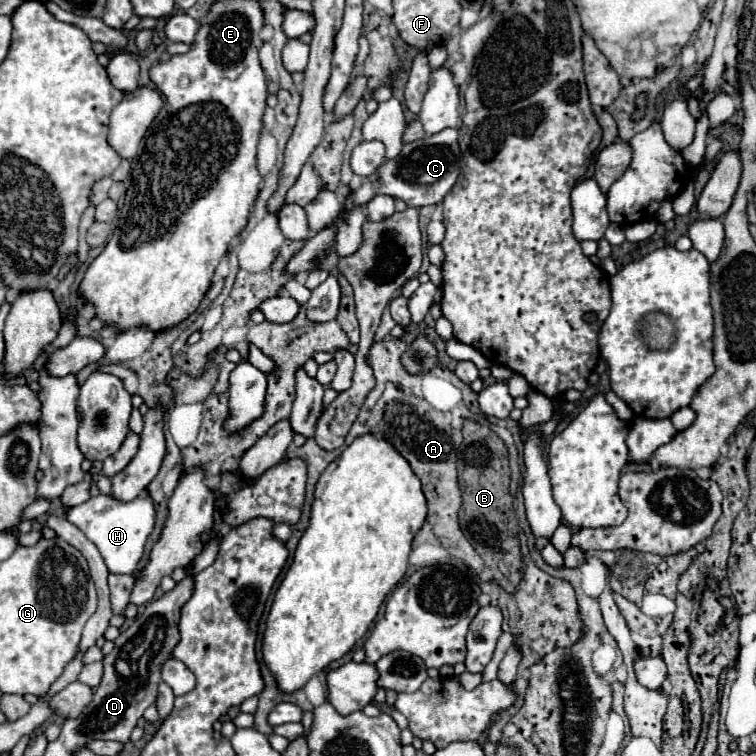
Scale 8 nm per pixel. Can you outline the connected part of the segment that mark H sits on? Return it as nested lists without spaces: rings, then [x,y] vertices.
[[[99,494],[95,498],[89,498],[85,504],[69,508],[65,518],[77,528],[81,528],[81,532],[85,532],[85,536],[97,546],[109,572],[113,574],[133,574],[133,570],[137,568],[137,562],[143,556],[145,540],[151,534],[155,524],[153,502],[147,494],[141,494],[131,502],[119,502],[111,496]]]

